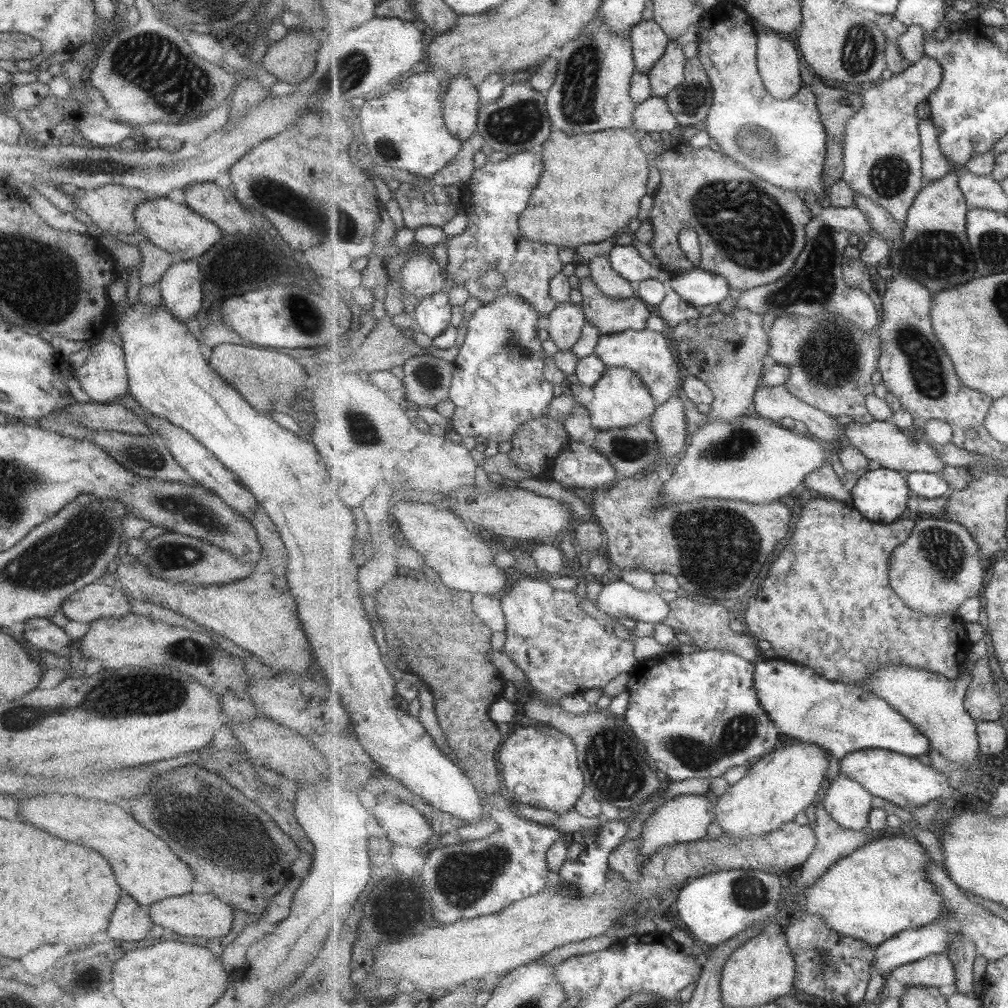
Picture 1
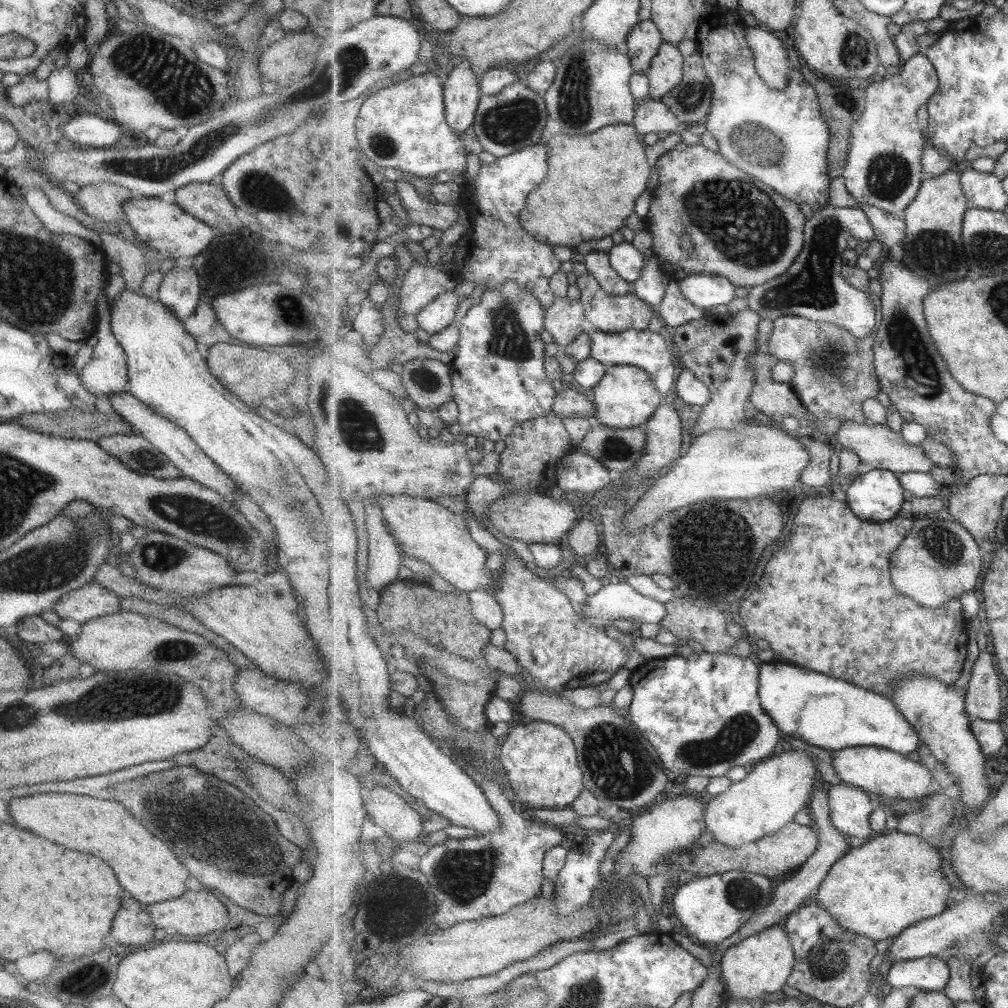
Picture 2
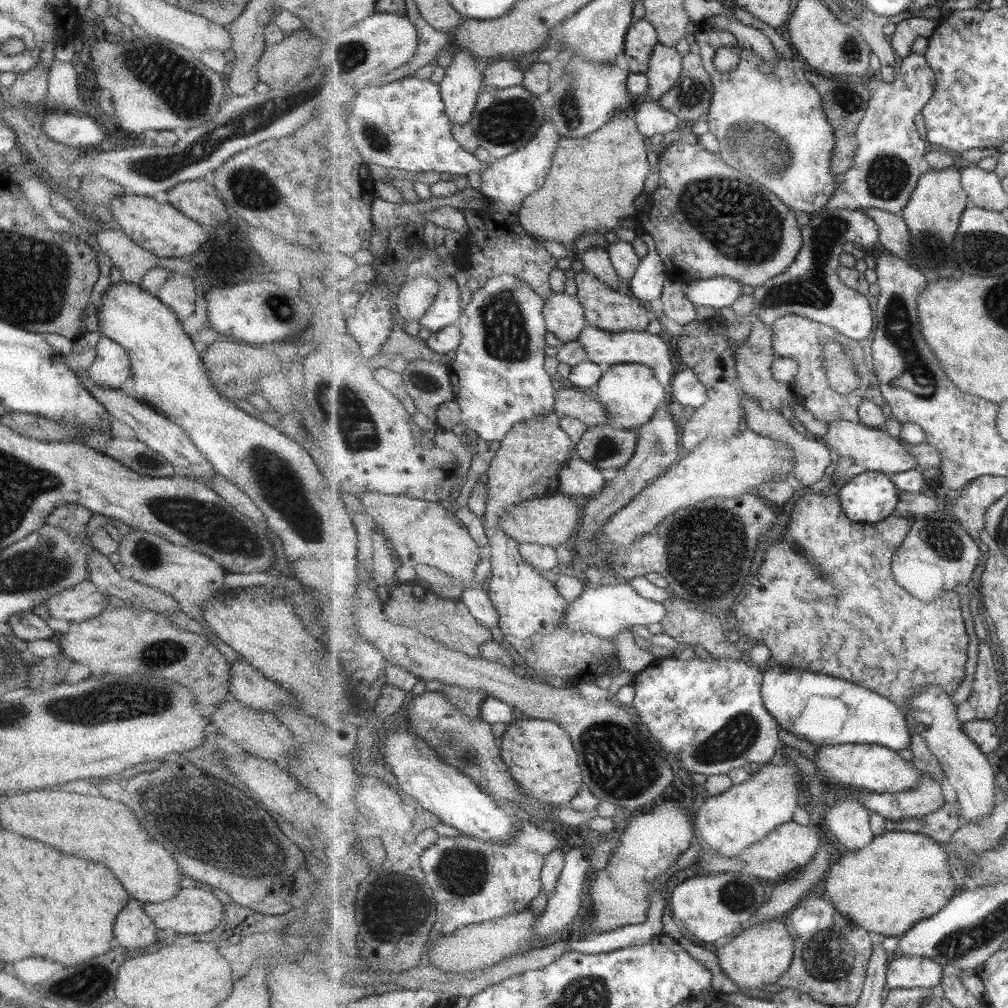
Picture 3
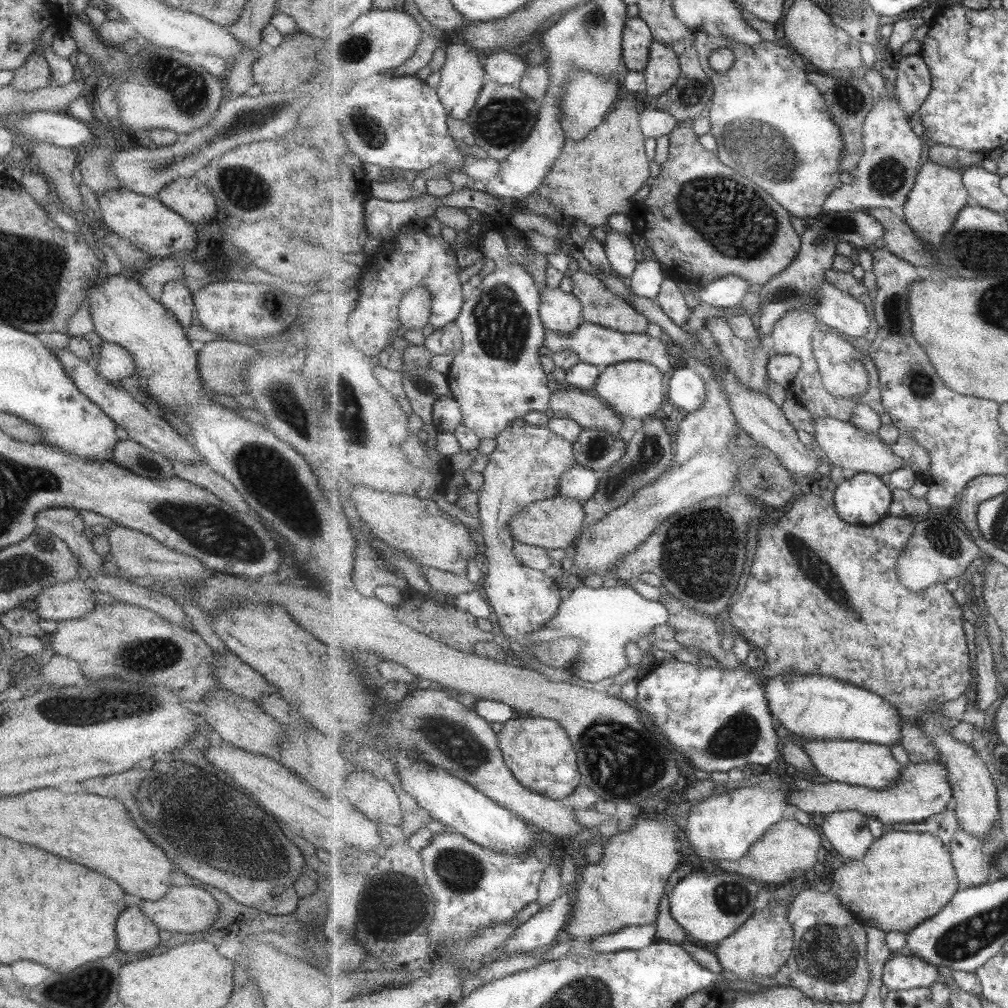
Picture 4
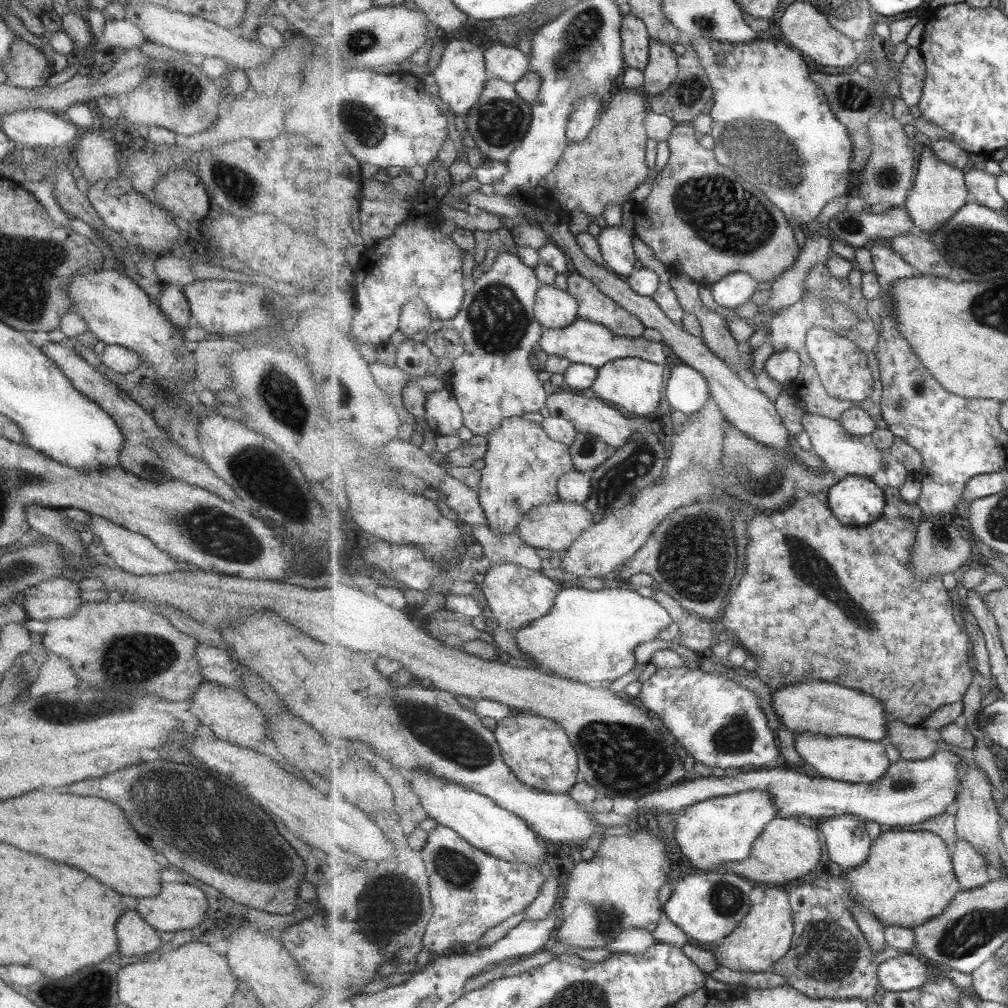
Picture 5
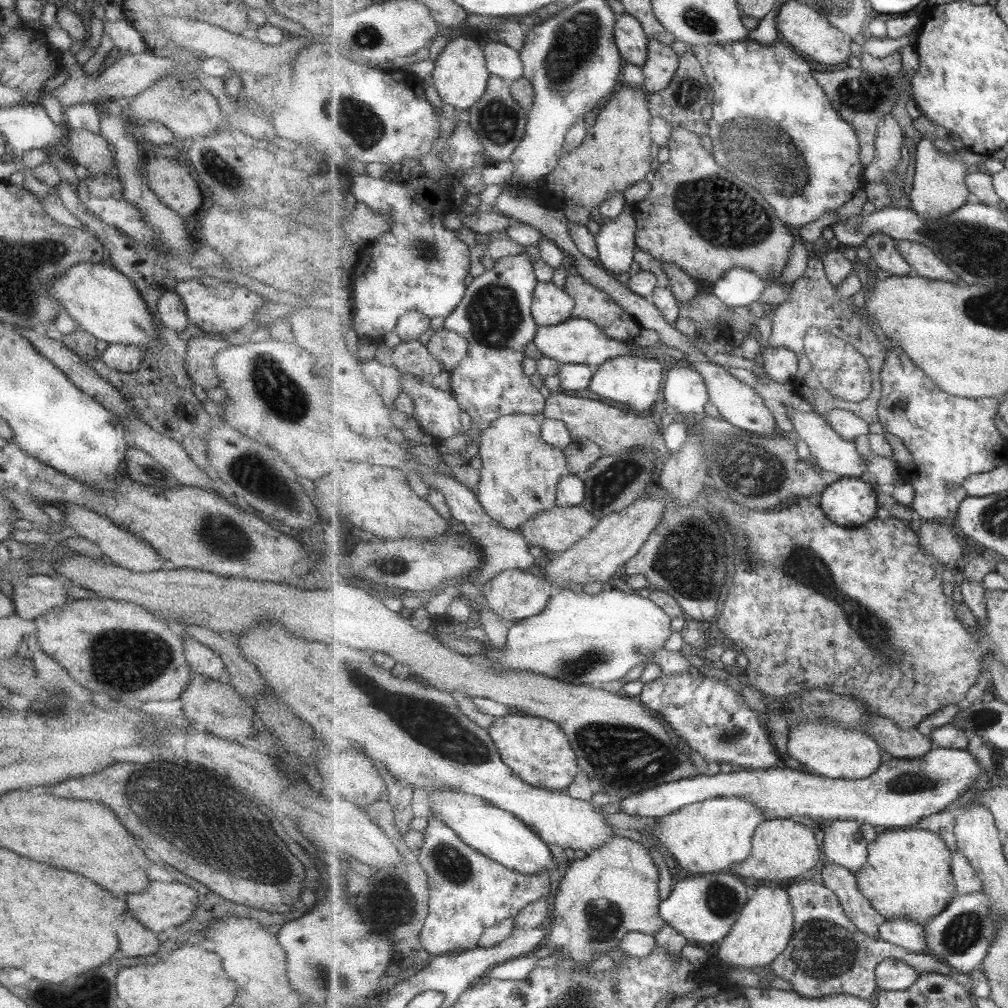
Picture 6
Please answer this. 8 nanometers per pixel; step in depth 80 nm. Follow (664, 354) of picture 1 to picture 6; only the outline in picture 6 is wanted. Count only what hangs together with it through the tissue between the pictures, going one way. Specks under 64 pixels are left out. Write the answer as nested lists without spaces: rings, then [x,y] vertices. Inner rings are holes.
[[[571,318],[568,321],[562,322],[561,324],[553,325],[553,326],[541,326],[541,325],[539,325],[538,329],[537,329],[536,337],[534,338],[533,341],[534,341],[534,344],[537,346],[538,350],[542,353],[541,356],[543,356],[543,357],[553,358],[553,360],[558,360],[559,362],[565,363],[565,364],[586,364],[594,369],[600,367],[604,362],[607,362],[609,359],[612,359],[615,357],[620,357],[623,355],[642,356],[640,353],[635,354],[633,349],[634,348],[640,349],[641,347],[645,347],[645,346],[640,346],[640,344],[636,344],[635,340],[623,341],[620,339],[611,338],[608,334],[605,334],[604,331],[601,330],[599,326],[597,326],[596,322],[593,322],[592,320],[589,320],[587,318]]]

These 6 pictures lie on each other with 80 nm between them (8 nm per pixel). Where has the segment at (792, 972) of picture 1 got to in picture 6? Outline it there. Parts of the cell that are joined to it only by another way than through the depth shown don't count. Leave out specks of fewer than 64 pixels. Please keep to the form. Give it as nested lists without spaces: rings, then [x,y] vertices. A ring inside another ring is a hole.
[[[762,885],[754,890],[755,896],[751,896],[751,902],[744,906],[738,921],[724,938],[716,954],[716,957],[727,964],[749,971],[751,968],[771,966],[788,948],[796,932],[794,906],[787,890],[776,885]]]

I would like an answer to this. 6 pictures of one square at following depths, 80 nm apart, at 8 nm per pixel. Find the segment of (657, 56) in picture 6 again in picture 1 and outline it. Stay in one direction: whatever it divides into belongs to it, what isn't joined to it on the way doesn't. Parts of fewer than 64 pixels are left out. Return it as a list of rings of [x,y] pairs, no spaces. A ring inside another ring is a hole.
[[[671,41],[665,49],[665,54],[648,76],[652,82],[652,96],[666,98],[671,91],[674,91],[683,81],[687,56],[683,54],[683,48],[675,41]]]

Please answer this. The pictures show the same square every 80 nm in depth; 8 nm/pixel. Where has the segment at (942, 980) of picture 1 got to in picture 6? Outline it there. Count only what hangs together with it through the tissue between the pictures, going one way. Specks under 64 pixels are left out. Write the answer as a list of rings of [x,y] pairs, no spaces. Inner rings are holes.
[[[893,958],[881,962],[876,972],[881,990],[909,990],[921,976],[909,963]]]

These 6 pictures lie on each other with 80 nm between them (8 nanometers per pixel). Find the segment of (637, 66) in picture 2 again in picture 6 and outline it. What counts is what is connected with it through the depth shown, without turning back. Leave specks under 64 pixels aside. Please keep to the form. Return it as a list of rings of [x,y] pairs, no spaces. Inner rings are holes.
[[[624,13],[617,18],[615,34],[624,62],[644,67],[648,61],[649,38],[639,20]]]

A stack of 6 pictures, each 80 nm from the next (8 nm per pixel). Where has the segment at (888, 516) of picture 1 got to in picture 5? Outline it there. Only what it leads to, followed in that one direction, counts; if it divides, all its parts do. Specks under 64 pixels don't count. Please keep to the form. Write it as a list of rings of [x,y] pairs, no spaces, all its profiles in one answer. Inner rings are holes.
[[[847,476],[829,489],[828,506],[845,525],[862,527],[883,517],[885,492],[869,477]]]

